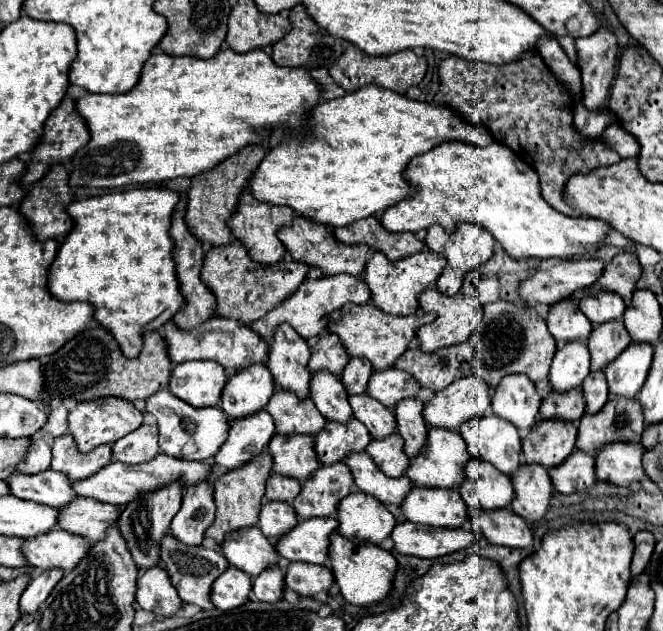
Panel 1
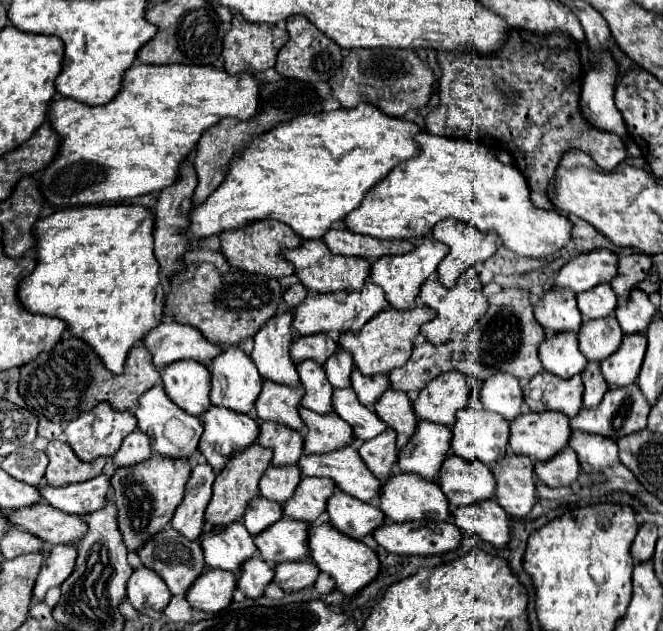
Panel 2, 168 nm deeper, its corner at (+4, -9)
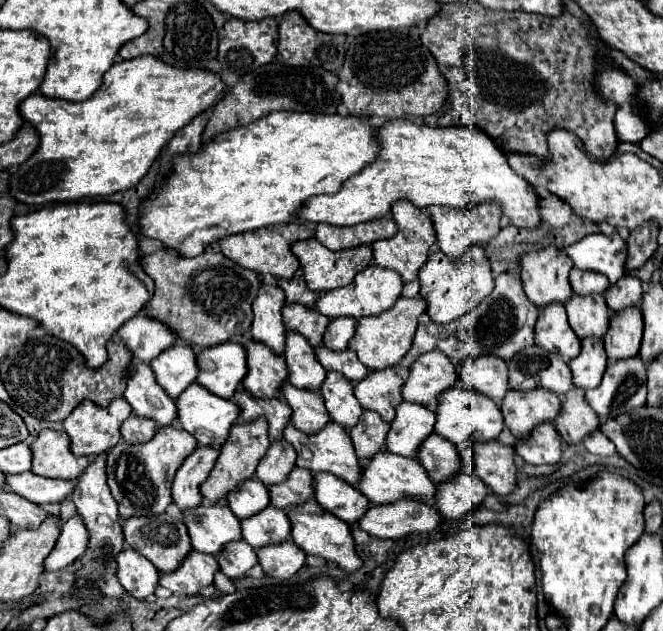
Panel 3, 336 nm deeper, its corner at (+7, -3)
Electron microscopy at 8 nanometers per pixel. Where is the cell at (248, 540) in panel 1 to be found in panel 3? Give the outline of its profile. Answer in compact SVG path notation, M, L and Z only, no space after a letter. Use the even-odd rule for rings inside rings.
M223 504L197 506L183 512L183 522L191 536L193 550L205 554L219 554L219 550L233 540L241 540L239 518Z

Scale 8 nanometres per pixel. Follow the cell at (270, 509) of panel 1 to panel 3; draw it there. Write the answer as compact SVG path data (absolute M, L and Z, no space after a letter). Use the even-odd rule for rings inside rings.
M249 478L227 494L227 504L237 518L249 518L269 506L269 490L261 480Z

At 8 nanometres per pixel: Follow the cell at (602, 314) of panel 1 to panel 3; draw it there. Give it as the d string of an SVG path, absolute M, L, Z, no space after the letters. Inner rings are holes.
M571 270L569 282L575 294L603 294L609 288L609 280L603 274L585 274L581 270Z

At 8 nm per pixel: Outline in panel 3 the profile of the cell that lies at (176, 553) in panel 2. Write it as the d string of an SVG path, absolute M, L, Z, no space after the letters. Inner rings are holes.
M159 514L159 516L133 516L123 520L123 534L127 544L141 552L147 560L155 564L159 572L171 572L175 570L183 558L191 552L191 540L187 534L187 526L181 520L171 518L169 514Z

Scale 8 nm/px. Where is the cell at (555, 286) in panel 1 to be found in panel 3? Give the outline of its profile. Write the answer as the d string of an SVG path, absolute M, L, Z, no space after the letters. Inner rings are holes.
M617 232L589 234L577 244L569 246L567 254L579 270L601 272L609 278L611 284L615 284L625 274L627 244Z

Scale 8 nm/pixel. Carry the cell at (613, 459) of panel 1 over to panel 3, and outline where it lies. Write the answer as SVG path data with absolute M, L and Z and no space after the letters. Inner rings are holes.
M575 386L569 390L561 404L561 418L557 418L555 428L567 444L579 444L583 442L583 436L599 428L597 414L593 414L585 402L585 390L577 390Z

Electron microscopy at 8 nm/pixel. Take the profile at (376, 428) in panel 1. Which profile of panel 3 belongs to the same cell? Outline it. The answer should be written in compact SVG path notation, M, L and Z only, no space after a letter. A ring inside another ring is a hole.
M335 370L327 372L325 382L321 386L321 394L325 398L325 406L333 422L345 428L351 428L357 424L363 408L359 406L353 394L353 384L345 376L341 376L341 372L335 372Z

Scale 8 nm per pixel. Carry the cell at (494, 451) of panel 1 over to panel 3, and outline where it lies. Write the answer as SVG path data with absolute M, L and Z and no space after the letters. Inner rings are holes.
M451 386L449 390L445 390L445 394L441 394L439 398L439 406L435 414L437 414L435 432L451 440L459 450L471 446L477 440L481 442L495 440L503 430L503 414L497 408L497 404L491 398L485 398L485 394L477 394L477 390L469 390L469 388Z

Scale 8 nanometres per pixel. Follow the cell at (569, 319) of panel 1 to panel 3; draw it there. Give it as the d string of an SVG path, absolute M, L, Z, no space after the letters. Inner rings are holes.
M551 244L547 248L523 254L519 264L523 290L539 308L551 302L565 304L573 296L569 284L569 270L573 268L573 262L569 262L565 250Z

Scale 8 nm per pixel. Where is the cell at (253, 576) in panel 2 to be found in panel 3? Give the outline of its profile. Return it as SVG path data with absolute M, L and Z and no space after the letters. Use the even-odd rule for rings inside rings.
M237 540L237 542L229 542L229 546L221 550L221 554L217 556L217 562L221 572L231 580L235 580L235 578L241 578L249 568L257 564L257 554L247 542Z

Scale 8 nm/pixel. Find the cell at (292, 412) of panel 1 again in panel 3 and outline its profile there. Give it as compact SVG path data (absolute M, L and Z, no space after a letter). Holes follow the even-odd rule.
M249 340L245 344L249 374L245 374L245 390L257 398L275 398L279 396L281 382L287 380L287 364L283 354L273 354L269 346Z

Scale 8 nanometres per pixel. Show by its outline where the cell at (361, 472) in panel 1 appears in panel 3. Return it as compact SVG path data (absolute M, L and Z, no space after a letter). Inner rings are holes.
M329 422L329 426L325 426L325 430L319 430L317 434L301 434L301 430L297 430L295 426L287 426L283 430L283 438L287 442L291 442L297 450L297 466L315 472L331 472L335 476L339 476L341 480L349 482L351 486L357 486L359 478L361 478L361 466L357 460L357 454L353 450L351 438L347 434L347 430L335 422Z

